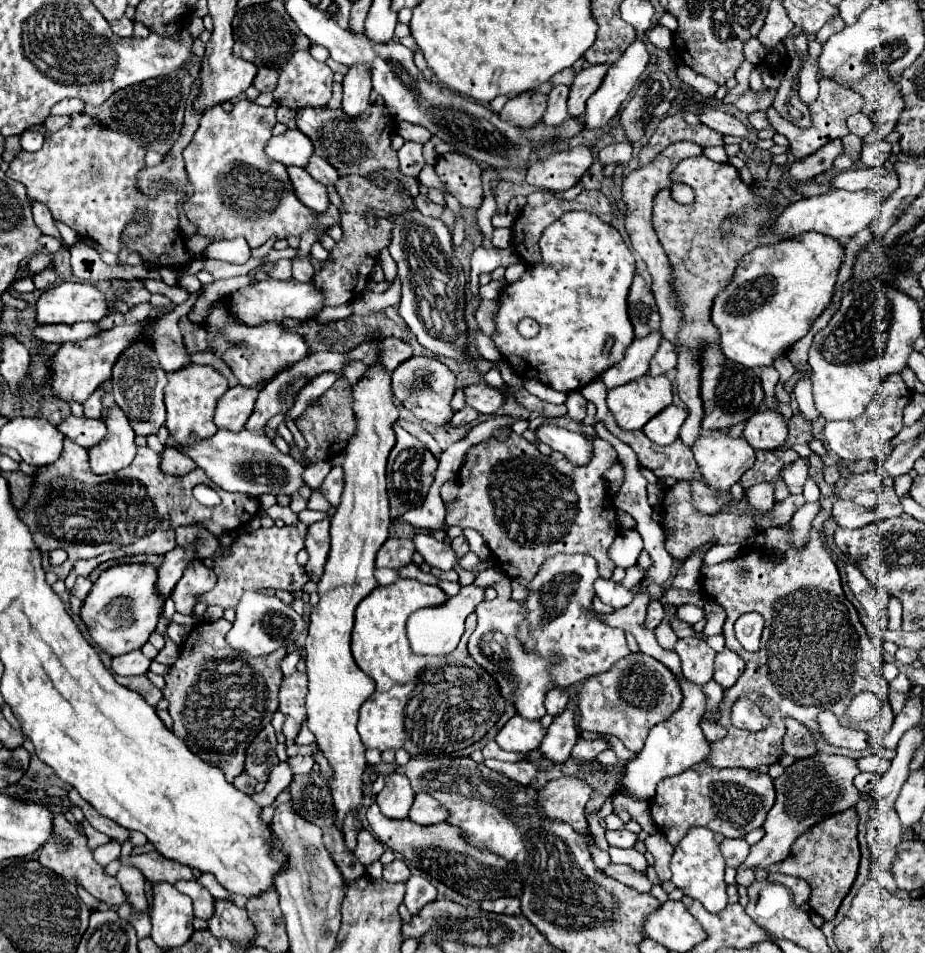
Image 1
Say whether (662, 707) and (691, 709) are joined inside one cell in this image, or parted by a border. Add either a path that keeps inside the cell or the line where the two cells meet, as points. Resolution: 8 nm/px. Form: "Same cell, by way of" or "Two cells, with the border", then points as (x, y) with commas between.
Two cells, with the border (636, 754), (642, 751), (642, 746), (644, 746), (651, 729), (655, 725), (666, 721), (681, 707), (684, 697), (678, 684), (677, 676)

